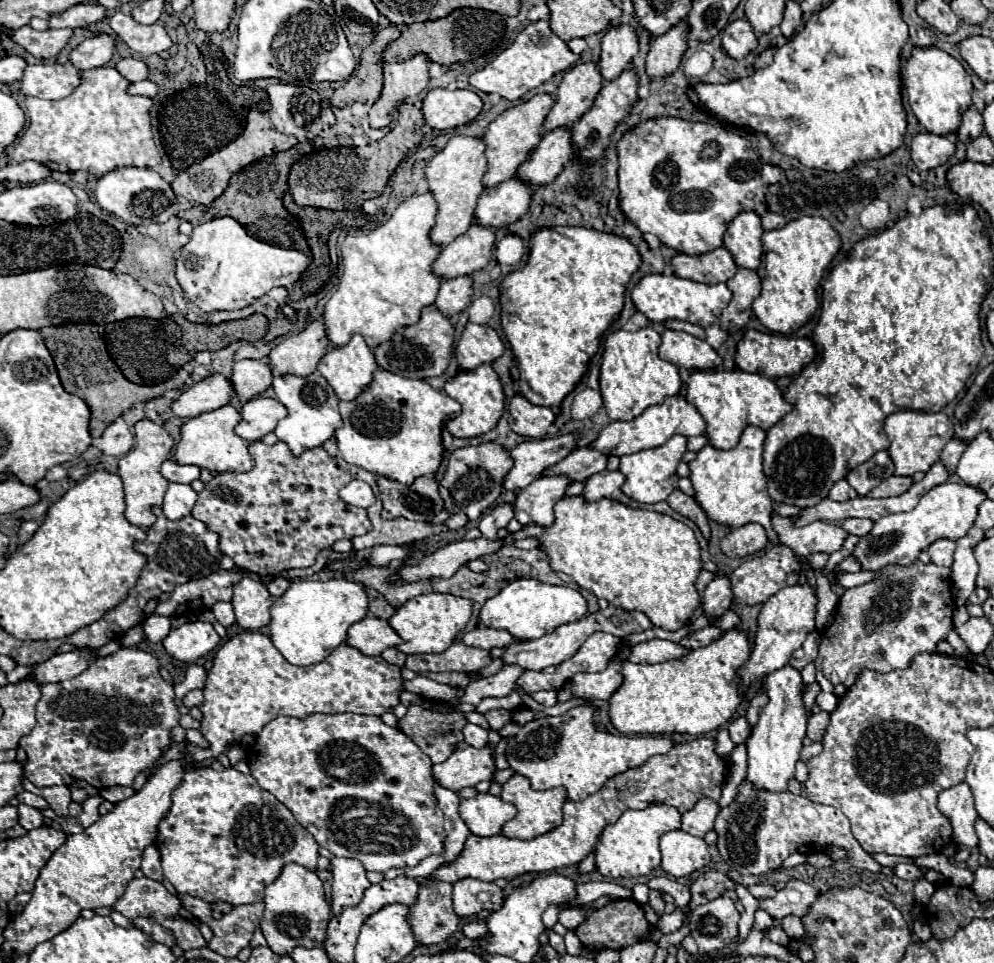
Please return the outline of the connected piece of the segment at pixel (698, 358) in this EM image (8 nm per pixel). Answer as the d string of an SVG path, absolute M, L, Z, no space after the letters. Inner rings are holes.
M673 329L663 331L659 357L663 361L669 361L677 367L685 367L689 371L695 371L695 369L711 371L723 365L723 359L707 341L701 341L689 333L673 331Z

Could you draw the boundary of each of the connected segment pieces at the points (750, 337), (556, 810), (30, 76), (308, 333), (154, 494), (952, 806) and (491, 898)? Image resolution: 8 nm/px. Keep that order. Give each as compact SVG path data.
M755 329L745 331L743 339L737 345L737 355L735 363L737 369L747 371L747 373L759 373L769 379L779 379L779 377L793 377L797 375L805 365L809 365L815 357L817 349L809 339L795 339L787 335L775 335L775 333L761 333Z
M513 775L501 789L501 795L499 795L503 801L507 803L513 803L517 807L517 815L507 821L501 829L501 835L509 837L509 839L523 839L523 841L529 841L537 835L543 835L555 827L561 825L563 821L563 803L567 799L567 791L563 787L555 787L555 789L547 789L547 791L533 791L529 781L525 777L519 777L519 775Z
M71 63L27 65L21 79L21 91L39 99L63 99L79 85L79 81L81 71Z
M317 319L301 333L283 339L271 349L267 363L275 377L297 375L307 377L315 371L319 359L327 353L329 341L323 329L323 321Z
M143 419L143 421L135 423L133 431L135 431L135 447L133 447L133 451L129 451L125 457L119 459L117 475L123 481L125 505L127 505L125 507L127 521L131 525L147 529L147 527L151 527L155 523L157 517L153 513L153 507L163 503L163 495L165 495L167 485L169 485L169 481L159 473L159 469L161 469L161 463L171 453L173 439L169 437L169 433L161 425L157 425L157 423L149 421L149 419Z
M959 783L939 793L939 811L951 819L953 839L967 847L977 847L975 821L977 811L973 805L973 793L967 783Z
M461 879L453 885L453 909L457 917L471 917L479 911L497 911L503 903L503 891L495 883L479 879Z

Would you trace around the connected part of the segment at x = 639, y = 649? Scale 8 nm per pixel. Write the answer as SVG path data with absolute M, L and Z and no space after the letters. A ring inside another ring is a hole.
M651 639L651 641L635 645L631 655L629 655L629 661L635 661L635 663L663 663L663 661L671 661L671 659L681 659L689 651L691 649L685 649L679 643Z

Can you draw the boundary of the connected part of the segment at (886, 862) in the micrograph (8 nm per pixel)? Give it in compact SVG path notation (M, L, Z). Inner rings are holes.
M884 853L871 854L871 856L884 867L893 868L898 863L914 864L914 859L910 858L910 857L891 856L891 855L887 855L887 854L884 854Z

